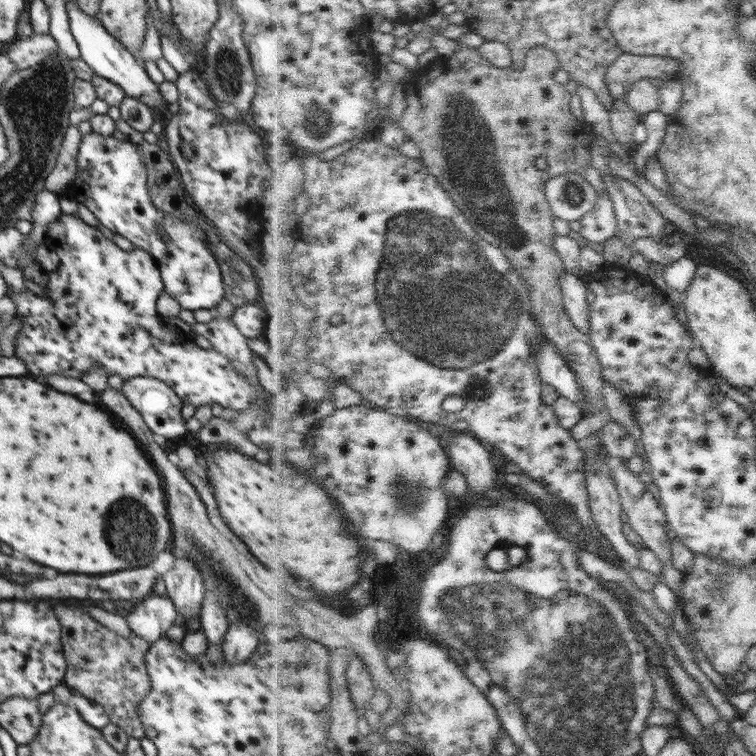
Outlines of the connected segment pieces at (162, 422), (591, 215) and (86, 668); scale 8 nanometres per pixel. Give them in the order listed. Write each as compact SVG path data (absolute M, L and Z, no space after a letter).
M152 377L126 379L121 391L154 434L174 440L187 431L181 413L183 400L163 380Z
M609 192L599 195L598 202L582 220L581 236L587 240L587 248L602 244L619 234L616 203Z
M56 605L54 612L60 621L60 640L67 660L64 684L70 692L76 691L100 704L108 713L110 722L123 728L131 737L144 738L146 734L137 710L152 691L145 661L151 644L134 634L128 638L118 636L90 617L85 608Z

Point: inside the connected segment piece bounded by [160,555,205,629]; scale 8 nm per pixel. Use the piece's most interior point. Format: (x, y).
(185, 585)

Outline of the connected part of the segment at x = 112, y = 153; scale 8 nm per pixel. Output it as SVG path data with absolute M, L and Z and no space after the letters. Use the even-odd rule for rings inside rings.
M92 131L82 135L76 161L76 178L64 192L57 193L59 198L64 195L68 196L70 200L84 204L106 228L121 234L135 247L149 252L149 256L152 256L161 272L165 292L172 296L184 310L211 309L214 311L225 297L225 288L217 260L208 249L206 233L200 232L201 228L188 222L186 218L178 218L176 215L172 216L167 212L162 212L156 208L155 204L152 204L148 192L146 163L142 159L137 142L129 138L119 140L112 135L102 136Z

